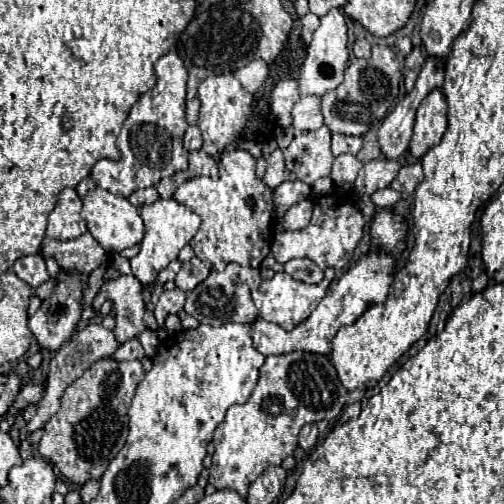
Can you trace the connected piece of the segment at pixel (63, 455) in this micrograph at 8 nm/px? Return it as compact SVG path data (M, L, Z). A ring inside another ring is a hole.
M103 357L95 361L65 389L59 411L45 425L39 443L41 457L55 465L67 481L79 487L89 479L101 479L111 459L115 459L127 441L127 409L143 377L145 369L137 359L115 361L113 357Z

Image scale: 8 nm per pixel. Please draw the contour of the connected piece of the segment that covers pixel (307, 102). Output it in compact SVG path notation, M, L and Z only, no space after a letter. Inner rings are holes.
M301 97L293 111L293 127L301 129L301 131L311 131L311 129L319 129L323 125L323 115L319 109L319 97Z

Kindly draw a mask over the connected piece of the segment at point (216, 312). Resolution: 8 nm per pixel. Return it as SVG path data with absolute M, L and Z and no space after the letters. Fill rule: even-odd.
M229 263L225 271L213 271L199 287L187 293L187 303L185 311L193 315L199 323L219 327L223 323L253 323L259 315L253 299L251 299L251 289L247 285L247 279L251 277L249 267L241 267L237 263Z

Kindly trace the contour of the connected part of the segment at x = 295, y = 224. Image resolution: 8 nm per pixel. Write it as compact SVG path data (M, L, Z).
M305 199L305 201L289 207L283 215L283 229L295 231L295 229L307 227L307 223L311 221L311 213L313 213L313 201L311 199Z

